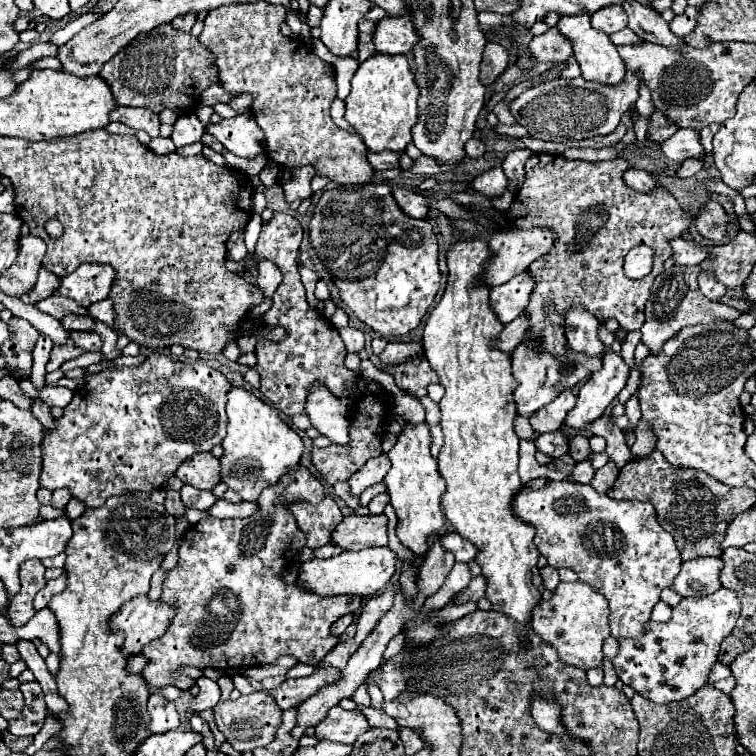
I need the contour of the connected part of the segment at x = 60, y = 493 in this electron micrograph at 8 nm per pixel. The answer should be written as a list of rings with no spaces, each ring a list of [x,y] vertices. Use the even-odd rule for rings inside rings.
[[[56,490],[56,492],[52,494],[50,506],[52,506],[52,508],[58,508],[58,510],[64,510],[70,498],[72,498],[72,494],[70,494],[68,490]]]

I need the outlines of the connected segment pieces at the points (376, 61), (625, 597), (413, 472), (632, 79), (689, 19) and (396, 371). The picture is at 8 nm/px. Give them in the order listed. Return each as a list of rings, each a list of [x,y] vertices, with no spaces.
[[[374,54],[370,56],[352,78],[352,90],[346,102],[346,120],[358,130],[364,144],[374,150],[402,152],[410,144],[410,128],[418,120],[418,86],[406,56]]]
[[[562,480],[562,482],[550,482],[544,488],[524,486],[520,492],[516,492],[512,500],[512,510],[522,522],[534,526],[536,530],[534,544],[538,552],[548,560],[548,566],[572,568],[582,582],[588,582],[608,598],[610,628],[616,640],[620,640],[622,636],[642,636],[642,628],[650,620],[652,608],[660,600],[660,592],[672,586],[682,564],[676,542],[658,524],[656,510],[652,504],[614,500],[606,494],[596,492],[590,484]]]
[[[404,424],[404,430],[398,436],[396,446],[388,452],[392,468],[384,480],[392,498],[390,504],[394,506],[398,516],[396,536],[414,554],[414,558],[424,556],[428,552],[428,538],[436,536],[446,522],[440,506],[446,482],[438,474],[436,460],[430,456],[430,440],[432,438],[428,424]]]
[[[626,70],[626,76],[618,86],[590,82],[584,80],[582,76],[572,80],[560,76],[560,80],[550,80],[514,98],[510,102],[510,114],[516,118],[520,126],[528,130],[532,138],[544,142],[586,140],[592,136],[606,136],[614,132],[621,116],[636,100],[638,100],[638,78],[630,70]]]
[[[686,6],[686,10],[684,10],[684,14],[680,14],[680,16],[674,16],[674,20],[670,22],[670,30],[676,34],[676,36],[686,36],[686,34],[690,34],[692,30],[694,30],[694,24],[696,24],[696,16],[698,16],[698,8],[694,8],[694,6]]]
[[[426,358],[384,366],[382,372],[392,374],[396,386],[414,398],[426,396],[426,386],[430,382],[438,382],[438,376],[434,376],[434,370],[430,370],[430,364]]]

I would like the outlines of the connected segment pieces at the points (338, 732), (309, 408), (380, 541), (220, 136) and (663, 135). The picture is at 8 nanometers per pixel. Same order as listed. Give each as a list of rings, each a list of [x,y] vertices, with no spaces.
[[[334,706],[326,718],[316,726],[314,736],[318,740],[332,740],[332,742],[342,742],[342,744],[352,744],[356,738],[364,732],[368,732],[370,726],[360,710],[348,712],[340,706]]]
[[[314,382],[306,396],[306,414],[312,426],[336,444],[348,440],[348,410],[346,400],[336,398],[326,384]]]
[[[384,514],[380,516],[348,516],[332,532],[330,544],[340,546],[342,550],[362,550],[372,546],[388,546]]]
[[[238,114],[236,118],[222,120],[220,124],[208,124],[206,132],[210,132],[226,150],[240,158],[256,158],[264,152],[264,132],[258,128],[254,116]]]
[[[654,110],[648,122],[648,140],[652,142],[664,142],[668,140],[674,132],[678,130],[678,126],[674,122],[670,122],[660,110]]]

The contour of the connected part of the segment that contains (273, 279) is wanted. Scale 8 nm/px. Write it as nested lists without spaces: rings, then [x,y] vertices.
[[[264,260],[262,264],[258,264],[258,278],[254,282],[254,286],[262,292],[264,298],[272,298],[276,288],[282,282],[282,272],[276,268],[274,262]]]

